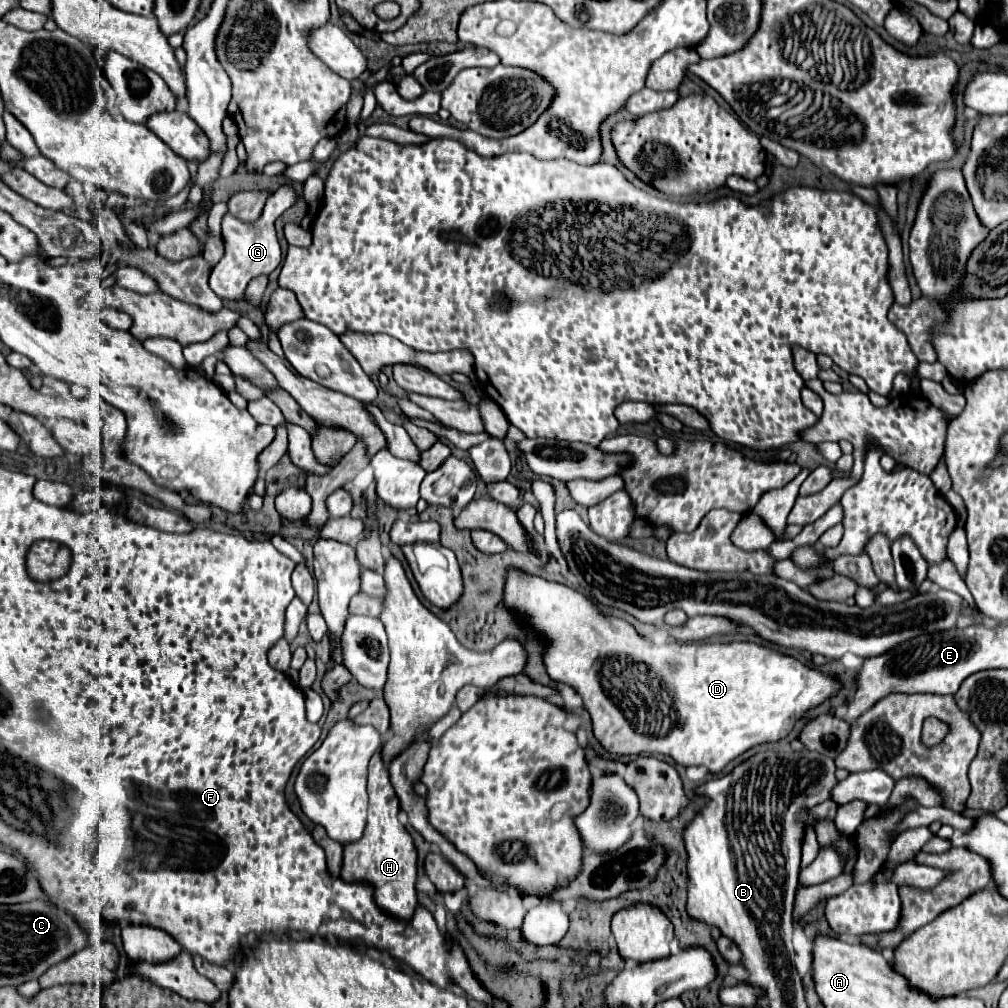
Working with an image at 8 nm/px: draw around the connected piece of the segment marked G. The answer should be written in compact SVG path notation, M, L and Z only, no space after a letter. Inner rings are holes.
M285 182L277 188L277 192L273 194L271 200L267 200L267 206L261 214L261 218L253 224L245 224L241 220L237 220L235 216L227 214L223 218L223 242L225 242L225 256L221 258L221 262L211 270L211 278L209 278L209 286L211 290L221 298L221 300L241 300L245 286L249 284L251 278L261 276L261 274L271 274L277 266L279 266L279 242L275 236L275 226L273 222L293 204L297 202L297 192L295 188Z

